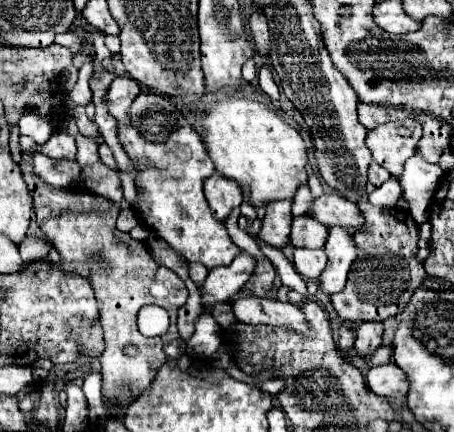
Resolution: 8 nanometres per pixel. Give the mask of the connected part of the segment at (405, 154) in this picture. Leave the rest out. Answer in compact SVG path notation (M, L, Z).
M406 119L402 123L392 121L368 131L366 145L380 167L390 171L392 177L400 177L406 159L416 153L420 137L422 125L416 119Z

